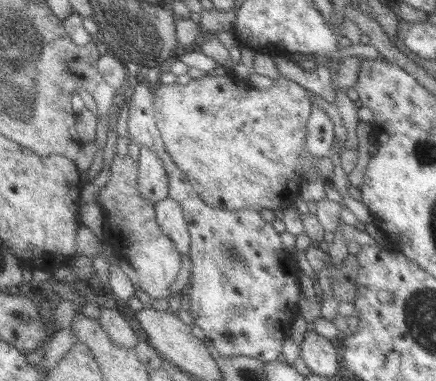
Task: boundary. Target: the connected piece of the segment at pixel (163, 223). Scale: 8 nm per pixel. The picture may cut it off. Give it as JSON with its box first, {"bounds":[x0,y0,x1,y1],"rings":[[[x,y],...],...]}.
{"bounds":[153,197,189,256],"rings":[[[166,197],[154,204],[153,210],[162,234],[173,242],[181,256],[187,255],[189,253],[189,236],[184,216],[182,216],[178,204],[172,201],[172,198]]]}

